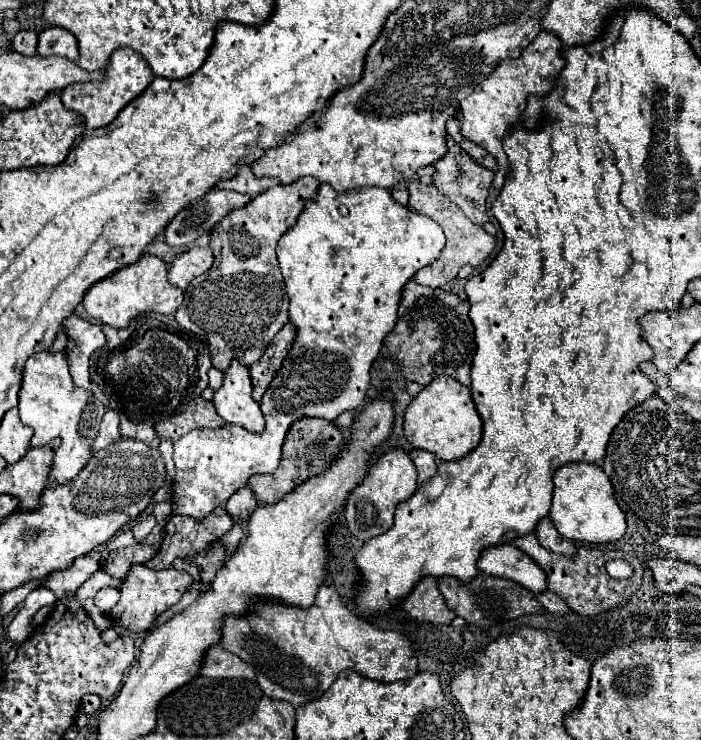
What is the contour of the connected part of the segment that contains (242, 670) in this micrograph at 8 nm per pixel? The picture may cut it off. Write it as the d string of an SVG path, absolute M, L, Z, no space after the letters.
M213 646L211 652L205 654L201 676L215 678L215 680L253 680L255 682L255 670L251 668L251 664L243 662L239 656L227 652L221 646Z

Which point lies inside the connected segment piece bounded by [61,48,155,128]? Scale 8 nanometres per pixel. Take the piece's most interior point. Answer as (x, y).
(127, 76)

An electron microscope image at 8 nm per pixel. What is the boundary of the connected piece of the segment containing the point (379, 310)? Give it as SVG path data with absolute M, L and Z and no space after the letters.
M321 184L319 190L317 190L317 200L311 200L307 204L307 208L301 212L301 216L297 218L297 224L287 230L279 244L277 244L277 260L279 260L279 268L283 272L283 280L285 280L285 290L287 290L287 296L289 296L289 322L295 326L295 340L293 340L293 346L285 358L285 362L281 364L279 368L279 374L275 374L275 378L271 380L271 386L267 388L267 392L263 394L259 406L261 406L261 412L265 416L265 430L263 434L251 434L251 432L243 432L241 428L237 426L231 426L231 424L225 424L223 428L217 428L217 430L211 430L211 428L195 428L191 430L189 434L181 436L179 440L173 442L173 462L175 462L175 478L173 478L173 512L175 514L183 514L183 516L191 516L195 520L203 520L207 514L211 514L211 510L215 510L217 506L223 506L229 496L233 492L237 492L239 488L247 486L247 480L253 476L253 474L267 474L267 472L275 472L275 468L279 466L279 458L281 458L281 446L283 446L283 440L285 440L285 434L287 430L291 428L291 424L303 416L307 418L325 418L325 420L335 420L339 414L343 412L355 412L363 400L365 400L365 394L367 394L367 388L369 388L369 370L371 370L371 364L373 360L377 358L381 346L383 346L383 338L393 330L395 322L397 322L397 310L399 310L399 302L401 302L401 292L403 292L403 286L415 276L415 272L431 262L435 262L441 254L441 250L445 248L445 234L441 230L441 226L437 222L431 222L431 218L427 216L419 216L411 210L407 210L405 206L397 204L391 194L383 188L361 188L361 190L347 190L347 192L337 192L333 190L329 184Z

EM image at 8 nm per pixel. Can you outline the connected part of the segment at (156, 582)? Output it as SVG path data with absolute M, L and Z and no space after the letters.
M133 566L129 574L125 576L125 582L121 586L121 600L115 604L115 608L109 612L111 620L129 632L147 632L151 624L157 620L159 614L163 614L167 608L177 604L183 596L183 592L193 584L191 574L185 570L149 570L147 566Z

